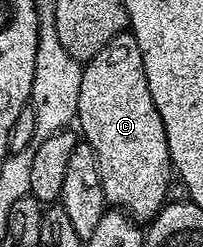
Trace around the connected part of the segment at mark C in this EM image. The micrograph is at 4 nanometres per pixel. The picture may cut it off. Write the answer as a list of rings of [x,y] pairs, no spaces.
[[[123,33],[112,37],[112,41],[108,41],[108,45],[104,45],[104,49],[100,49],[100,53],[96,53],[96,57],[83,66],[76,123],[82,126],[81,138],[96,153],[100,185],[104,189],[107,204],[125,211],[135,221],[153,219],[168,202],[166,194],[170,191],[172,164],[164,121],[156,109],[156,101],[152,101],[144,73],[144,61],[133,34]]]

